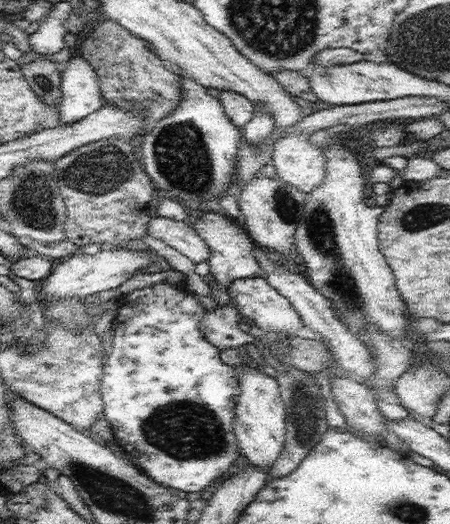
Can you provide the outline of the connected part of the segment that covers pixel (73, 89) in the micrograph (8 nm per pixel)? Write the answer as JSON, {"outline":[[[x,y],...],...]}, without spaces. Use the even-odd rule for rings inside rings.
{"outline":[[[77,52],[61,72],[61,92],[60,125],[81,121],[106,104],[94,67]]]}

